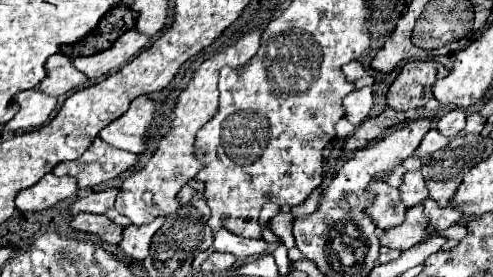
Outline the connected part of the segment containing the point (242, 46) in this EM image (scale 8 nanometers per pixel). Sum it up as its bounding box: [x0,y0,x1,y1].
[115,30,261,226]

